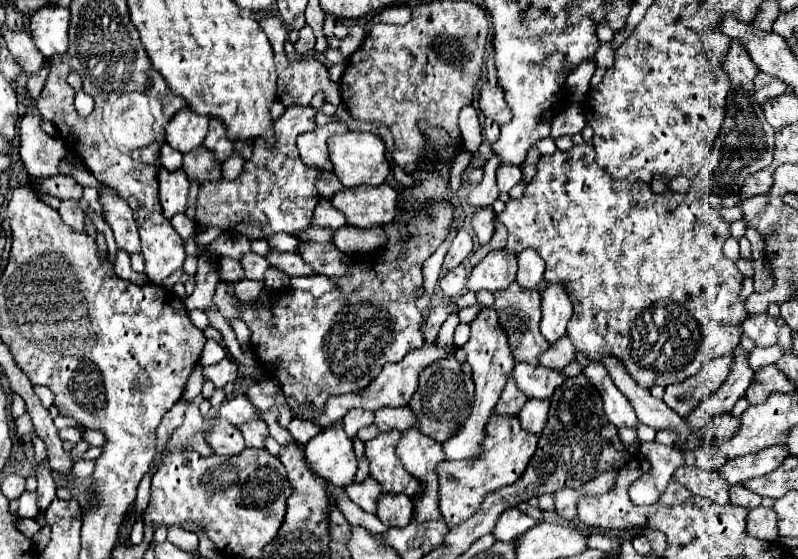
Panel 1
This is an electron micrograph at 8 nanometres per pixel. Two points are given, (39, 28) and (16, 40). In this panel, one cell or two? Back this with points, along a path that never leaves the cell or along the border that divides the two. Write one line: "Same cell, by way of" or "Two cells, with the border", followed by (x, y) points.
Two cells, with the border (27, 26), (29, 33), (31, 34), (31, 37), (33, 38), (35, 45), (37, 46), (37, 49), (46, 57), (46, 60)

